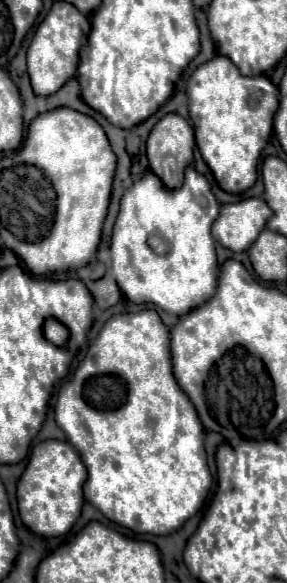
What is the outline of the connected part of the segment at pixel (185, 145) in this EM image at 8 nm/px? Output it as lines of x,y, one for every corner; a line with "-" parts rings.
166,114
152,128
146,142
150,170
160,178
162,176
162,160
164,156
174,156
178,168
186,168
192,164
194,152
194,130
192,126
178,114

